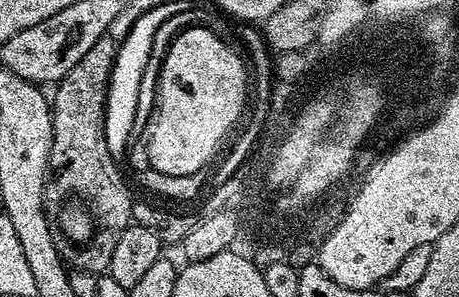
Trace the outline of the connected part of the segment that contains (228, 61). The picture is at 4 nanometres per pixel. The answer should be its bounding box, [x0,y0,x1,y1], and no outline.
[145,26,249,177]

